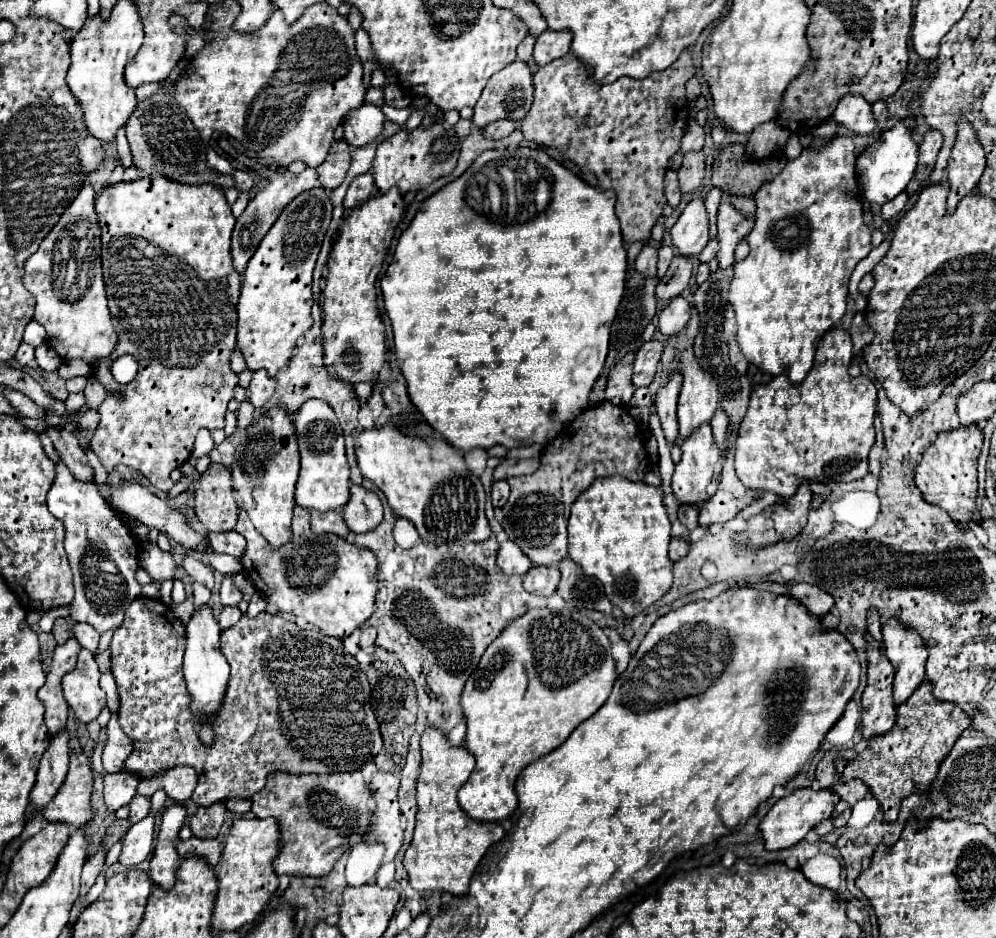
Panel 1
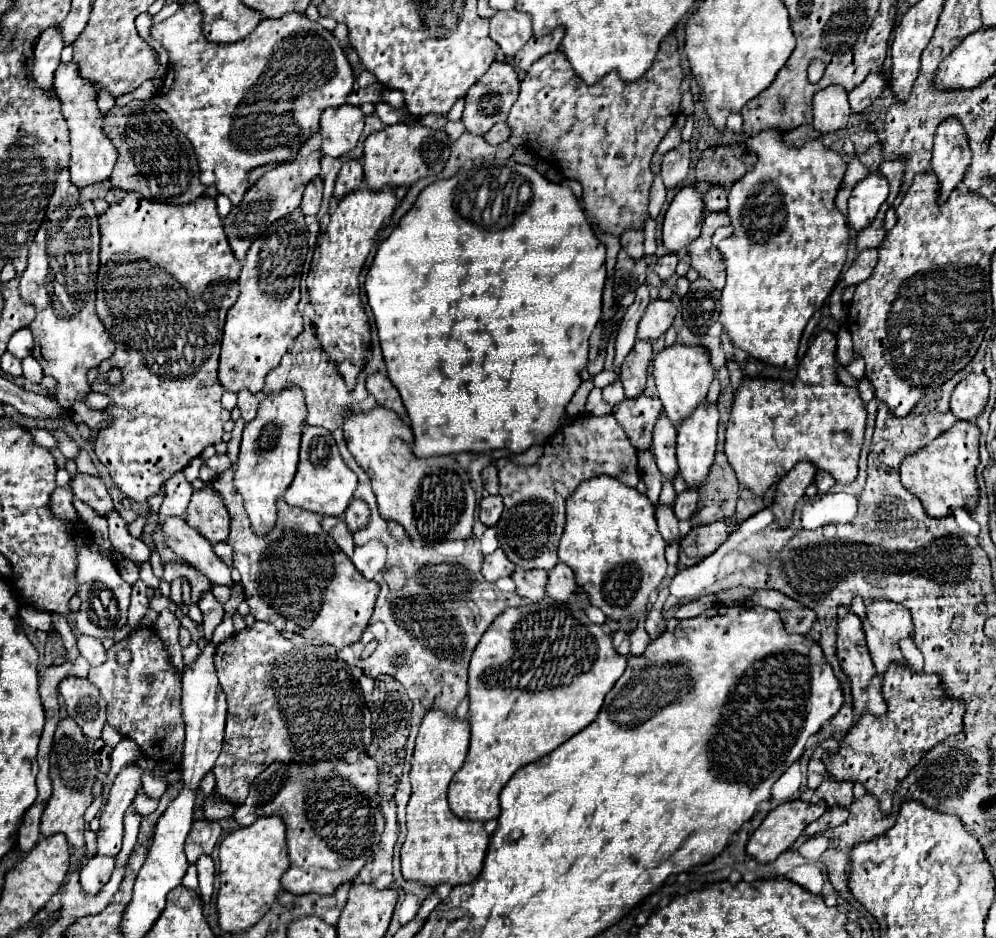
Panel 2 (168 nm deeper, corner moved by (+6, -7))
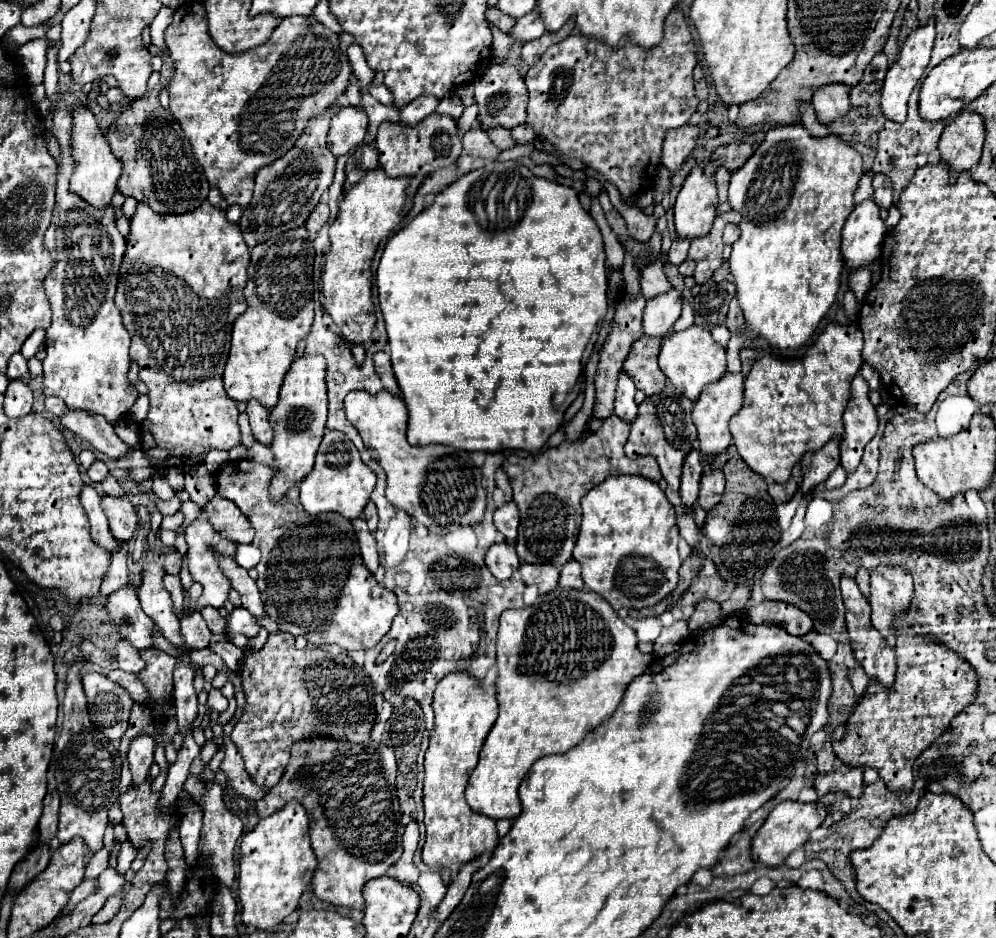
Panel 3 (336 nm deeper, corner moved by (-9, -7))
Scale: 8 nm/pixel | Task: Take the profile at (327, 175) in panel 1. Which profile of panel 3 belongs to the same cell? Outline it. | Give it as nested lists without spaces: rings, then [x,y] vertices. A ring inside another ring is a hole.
[[[318,204],[314,208],[314,212],[310,214],[310,218],[306,220],[306,228],[308,228],[310,234],[316,234],[326,222],[328,222],[328,206],[326,204]]]

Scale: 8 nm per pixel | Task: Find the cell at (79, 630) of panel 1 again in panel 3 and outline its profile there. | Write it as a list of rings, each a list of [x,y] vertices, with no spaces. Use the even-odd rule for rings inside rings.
[[[118,642],[116,644],[116,666],[124,672],[142,672],[144,670],[144,660],[140,658],[138,650],[132,648],[128,642]]]

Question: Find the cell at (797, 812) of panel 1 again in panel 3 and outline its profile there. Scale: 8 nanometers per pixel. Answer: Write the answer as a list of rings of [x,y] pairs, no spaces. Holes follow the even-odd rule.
[[[780,802],[778,806],[774,806],[774,810],[768,814],[766,822],[762,824],[762,828],[756,832],[756,836],[752,838],[752,860],[754,862],[762,862],[766,866],[780,866],[784,864],[784,860],[788,858],[788,854],[800,846],[804,846],[808,842],[808,836],[814,828],[818,828],[826,818],[826,808],[820,802],[814,804],[802,804],[802,802]]]

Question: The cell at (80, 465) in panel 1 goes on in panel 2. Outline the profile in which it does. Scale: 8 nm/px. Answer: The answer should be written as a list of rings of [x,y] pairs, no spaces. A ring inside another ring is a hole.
[[[77,472],[75,478],[71,478],[71,488],[75,492],[75,496],[79,500],[83,500],[85,504],[89,504],[91,508],[97,510],[97,514],[107,514],[109,510],[113,510],[113,502],[111,496],[103,484],[101,478],[97,476],[89,476],[89,474],[81,474]]]

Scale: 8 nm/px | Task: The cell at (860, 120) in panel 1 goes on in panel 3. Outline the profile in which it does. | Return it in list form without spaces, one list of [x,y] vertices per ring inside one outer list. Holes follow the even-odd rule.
[[[824,84],[812,94],[812,108],[820,122],[832,122],[850,110],[848,90],[844,84]]]

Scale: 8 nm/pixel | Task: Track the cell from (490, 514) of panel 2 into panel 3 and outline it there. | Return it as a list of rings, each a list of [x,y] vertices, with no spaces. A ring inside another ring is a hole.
[[[508,502],[494,512],[494,526],[510,544],[516,542],[518,522],[520,522],[520,516],[518,516],[518,506],[514,502]]]

